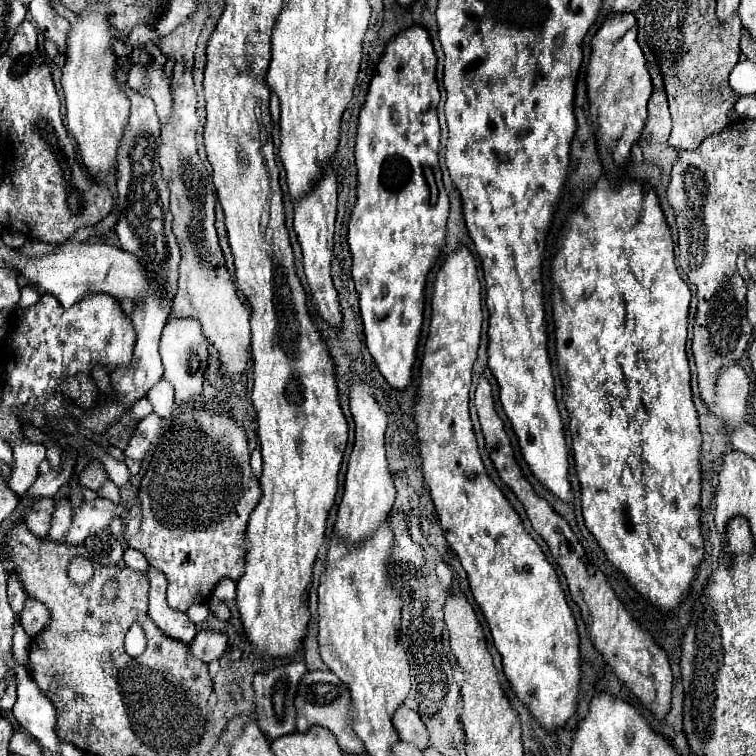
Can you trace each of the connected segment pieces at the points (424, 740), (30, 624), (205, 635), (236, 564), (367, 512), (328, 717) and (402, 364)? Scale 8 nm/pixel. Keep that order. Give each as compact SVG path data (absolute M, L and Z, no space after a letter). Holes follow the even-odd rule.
M402 705L394 713L392 723L394 723L394 729L396 729L400 741L410 741L422 749L428 747L428 731L426 731L418 713L414 713Z
M28 597L26 603L24 603L24 609L20 613L20 623L22 623L24 631L30 637L34 637L34 635L38 635L46 627L48 617L50 617L50 613L46 611L46 607L40 601Z
M198 631L194 643L190 643L190 651L204 663L212 663L224 655L228 647L228 639L224 633L216 631Z
M174 403L174 413L168 429L164 429L152 461L148 465L146 475L140 481L140 493L136 497L134 507L138 507L138 517L134 517L134 511L130 509L130 517L126 523L126 543L132 549L138 549L146 555L150 567L156 567L162 571L168 579L168 605L178 611L188 611L190 605L194 603L208 603L212 597L214 587L222 579L232 579L238 581L244 575L244 565L246 565L246 527L250 513L256 509L256 505L262 499L262 489L258 479L252 475L250 469L250 451L248 451L248 437L244 427L228 413L212 413L206 409L204 403ZM156 543L216 543L216 551L208 553L206 559L212 563L208 567L212 577L176 577L170 575L172 569L192 569L192 555L162 555L156 553L158 549L164 549Z
M356 375L352 377L350 385L350 411L356 423L356 441L348 463L342 503L338 507L336 531L340 537L344 537L344 541L360 543L368 539L378 529L378 525L388 517L396 491L384 451L384 433L388 427L388 417L372 397L368 385L362 383Z
M308 671L302 677L294 703L296 703L296 711L298 711L298 731L300 733L306 733L314 725L324 727L336 737L336 741L344 753L364 755L364 743L358 739L358 735L352 729L352 723L348 721L350 689L336 675L332 675L328 671Z
M410 27L388 43L384 57L380 59L370 81L368 97L358 117L358 201L348 225L348 243L354 261L352 279L360 295L360 315L364 321L366 345L384 379L398 391L404 391L412 381L412 367L424 321L426 277L446 247L448 195L444 191L438 165L438 103L440 93L436 83L436 55L428 31L422 27Z

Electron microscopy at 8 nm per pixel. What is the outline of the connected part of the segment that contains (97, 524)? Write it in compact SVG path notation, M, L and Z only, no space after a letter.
M96 497L94 501L82 501L82 505L72 509L72 525L58 539L58 543L66 545L82 545L86 537L92 537L100 527L106 527L110 519L122 513L122 505L116 505L108 499Z

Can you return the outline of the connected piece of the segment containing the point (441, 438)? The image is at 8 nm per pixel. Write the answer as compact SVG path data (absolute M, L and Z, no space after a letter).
M458 247L452 255L444 259L434 279L432 323L420 365L420 389L418 389L420 399L414 405L414 419L418 423L422 473L426 485L430 487L430 497L436 505L436 511L440 515L440 525L444 529L446 541L456 551L468 575L470 591L488 621L488 627L494 637L494 645L502 655L504 675L514 695L548 733L550 731L556 733L560 727L566 727L566 723L574 717L578 707L578 691L582 677L580 639L576 631L576 621L564 599L564 591L558 583L556 571L546 561L538 543L526 533L518 513L512 509L504 493L488 477L478 453L478 443L468 413L468 399L470 399L468 395L472 385L472 367L480 345L480 331L482 331L482 297L480 297L476 261L466 247Z

